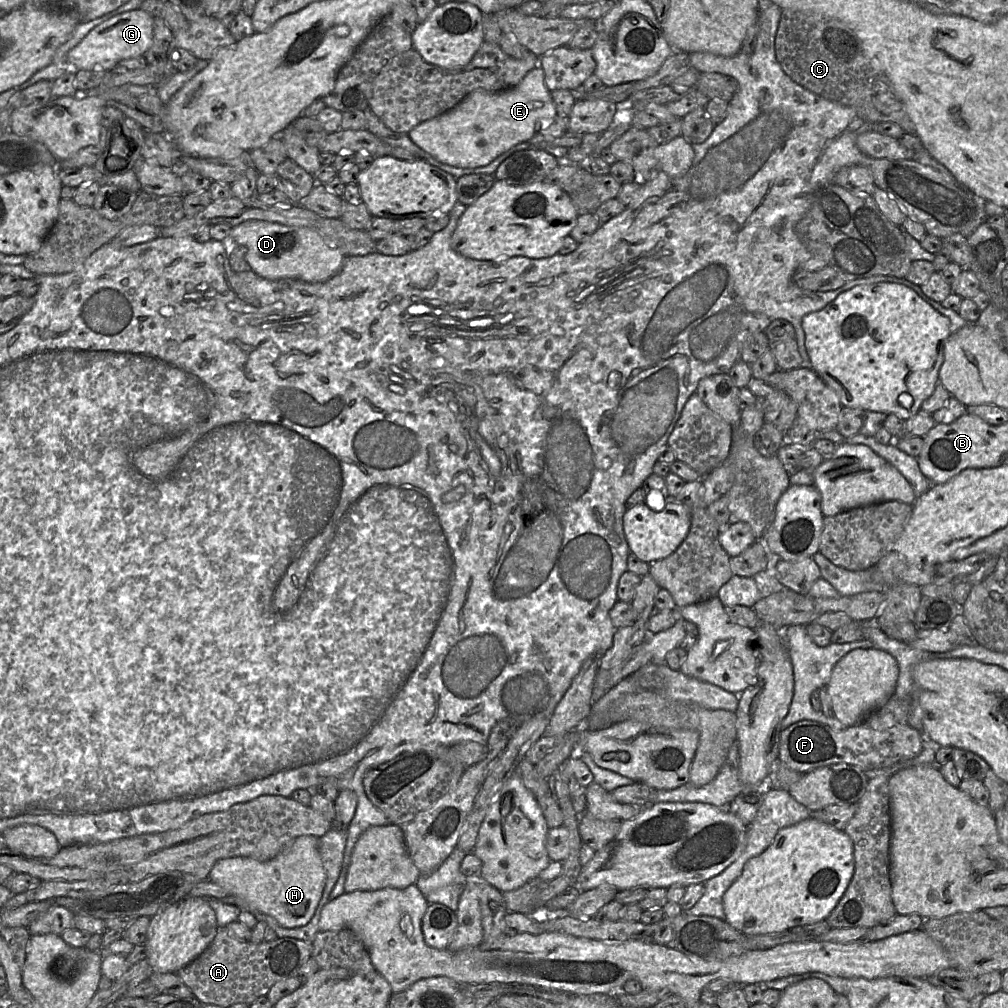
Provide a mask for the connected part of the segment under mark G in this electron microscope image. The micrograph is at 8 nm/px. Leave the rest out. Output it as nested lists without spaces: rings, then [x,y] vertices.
[[[139,9],[113,16],[93,28],[67,53],[71,69],[110,71],[125,59],[144,56],[153,44],[154,17]]]

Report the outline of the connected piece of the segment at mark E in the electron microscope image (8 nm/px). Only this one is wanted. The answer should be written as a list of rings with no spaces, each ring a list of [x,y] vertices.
[[[537,66],[529,71],[516,87],[502,92],[476,89],[451,110],[418,124],[408,134],[417,146],[436,160],[454,167],[476,168],[486,166],[513,146],[529,141],[551,124],[556,116],[551,91],[544,82],[544,71]]]

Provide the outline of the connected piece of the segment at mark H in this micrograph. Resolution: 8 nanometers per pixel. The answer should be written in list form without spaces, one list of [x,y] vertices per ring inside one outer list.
[[[299,836],[277,856],[267,861],[248,857],[220,859],[212,867],[208,879],[224,888],[241,910],[270,915],[286,928],[304,926],[312,919],[326,882],[319,838]]]

